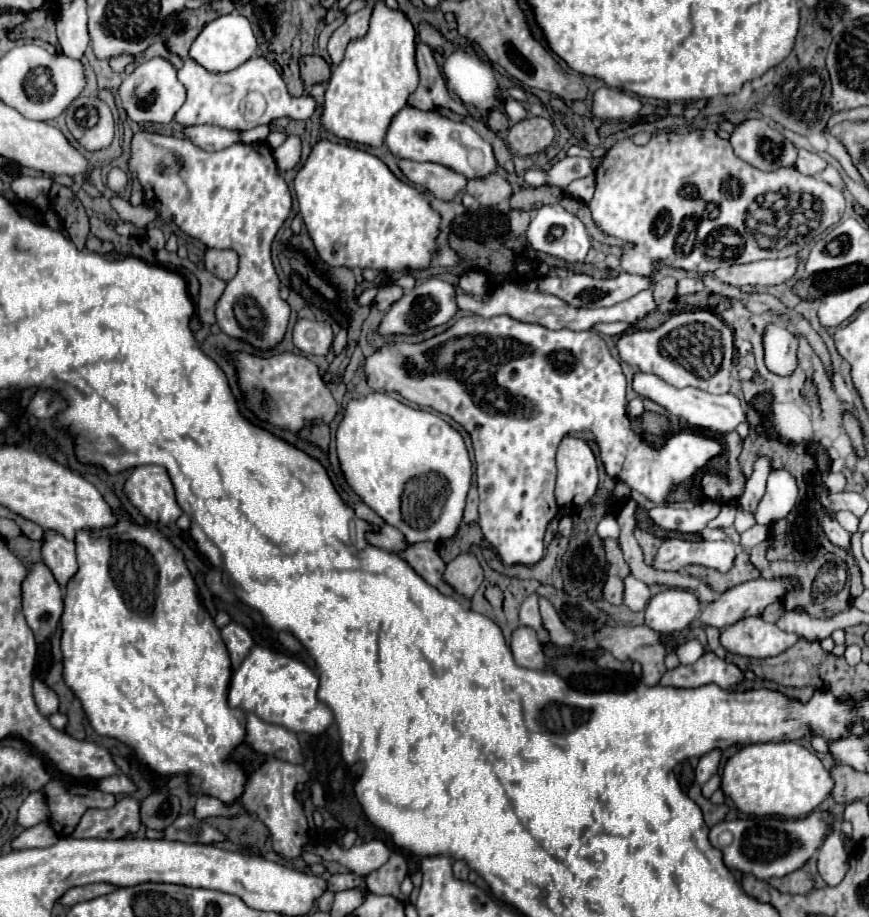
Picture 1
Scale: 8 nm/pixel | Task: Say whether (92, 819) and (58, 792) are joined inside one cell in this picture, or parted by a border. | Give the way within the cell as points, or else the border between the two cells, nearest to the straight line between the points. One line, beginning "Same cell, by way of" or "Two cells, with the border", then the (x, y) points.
Two cells, with the border (72, 837), (83, 814), (87, 810), (109, 809), (118, 802)

